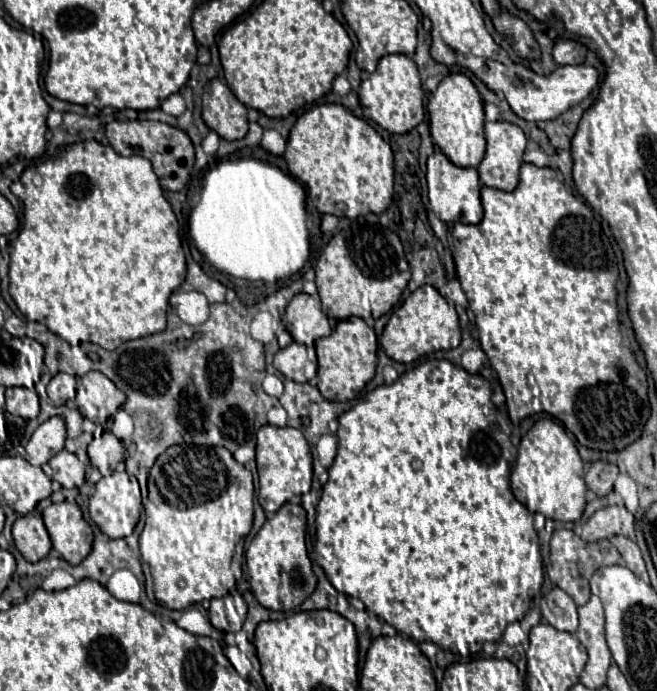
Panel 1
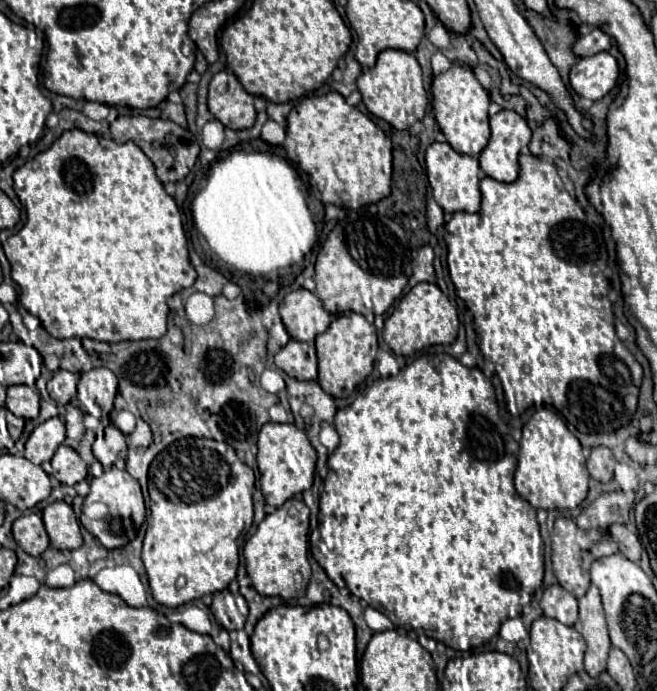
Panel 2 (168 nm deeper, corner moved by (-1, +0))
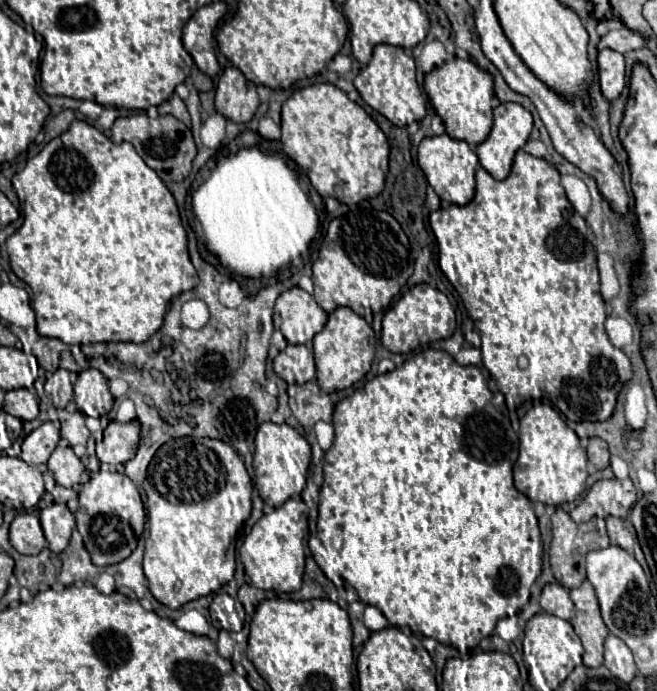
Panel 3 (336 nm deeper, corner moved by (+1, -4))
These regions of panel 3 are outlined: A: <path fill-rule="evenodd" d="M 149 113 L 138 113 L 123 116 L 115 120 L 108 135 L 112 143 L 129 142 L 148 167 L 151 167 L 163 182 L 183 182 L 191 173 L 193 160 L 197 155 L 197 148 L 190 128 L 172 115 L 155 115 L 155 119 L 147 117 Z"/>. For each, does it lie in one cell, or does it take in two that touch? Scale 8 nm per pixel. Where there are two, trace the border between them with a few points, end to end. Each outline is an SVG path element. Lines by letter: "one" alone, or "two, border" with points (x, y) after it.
A: one

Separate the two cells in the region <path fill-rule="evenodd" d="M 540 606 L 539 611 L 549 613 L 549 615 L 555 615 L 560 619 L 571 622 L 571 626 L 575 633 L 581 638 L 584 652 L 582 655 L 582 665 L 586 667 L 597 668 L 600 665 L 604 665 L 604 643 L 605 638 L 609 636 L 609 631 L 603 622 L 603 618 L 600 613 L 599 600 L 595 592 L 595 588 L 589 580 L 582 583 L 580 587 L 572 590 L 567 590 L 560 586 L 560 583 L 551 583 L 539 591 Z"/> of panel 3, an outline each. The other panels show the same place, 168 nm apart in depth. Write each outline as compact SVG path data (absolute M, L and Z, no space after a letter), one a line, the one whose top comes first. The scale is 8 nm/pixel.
M586 580L580 587L570 590L570 597L575 604L571 626L581 638L584 647L582 665L590 668L600 667L604 665L605 638L610 633L601 617L595 588Z
M556 582L542 587L539 593L541 594L539 611L555 615L555 617L569 622L574 619L575 604L570 597L570 590Z

